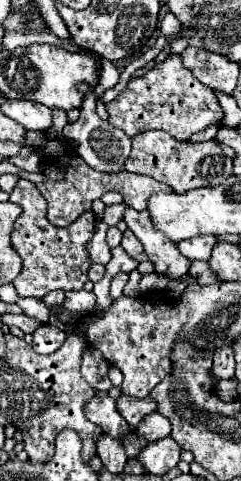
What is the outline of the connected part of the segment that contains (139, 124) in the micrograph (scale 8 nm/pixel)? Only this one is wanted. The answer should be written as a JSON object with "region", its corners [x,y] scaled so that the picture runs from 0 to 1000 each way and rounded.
{"region":[[[701,114],[602,156],[544,164],[527,181],[436,222],[452,235],[452,256],[510,268],[535,285],[618,268],[660,268],[743,293],[776,293],[793,281],[826,277],[876,256],[917,252],[925,243],[892,193],[859,177],[834,177],[801,152],[759,139],[743,114]]]}

